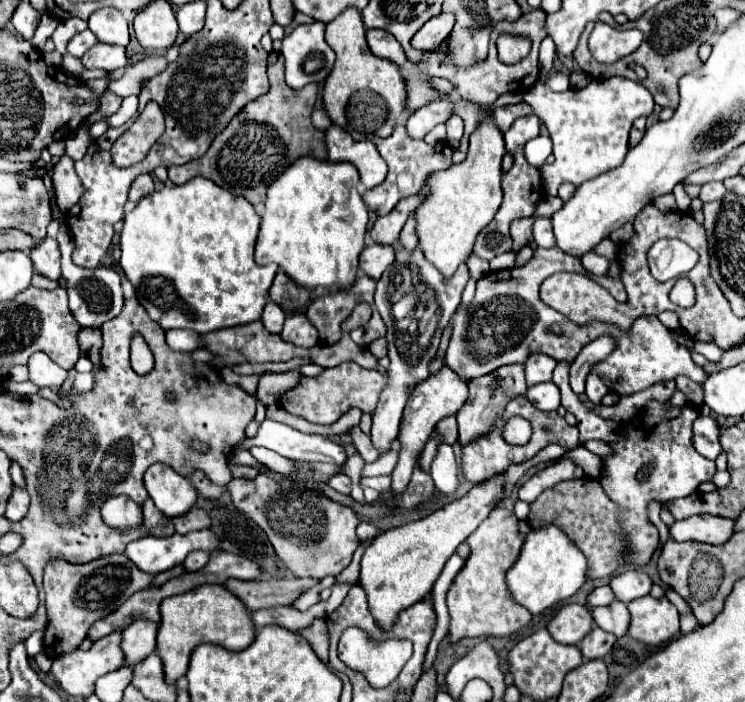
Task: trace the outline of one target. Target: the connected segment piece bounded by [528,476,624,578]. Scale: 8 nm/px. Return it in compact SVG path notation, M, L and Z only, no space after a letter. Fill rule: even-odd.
M584 476L572 482L560 482L560 486L552 486L552 490L544 490L544 494L530 504L528 524L532 528L556 524L588 558L588 578L606 578L620 566L618 556L624 550L616 510L616 504L604 494L600 482Z

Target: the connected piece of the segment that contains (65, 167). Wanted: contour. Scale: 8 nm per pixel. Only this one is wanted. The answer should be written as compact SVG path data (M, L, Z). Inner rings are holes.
M62 156L60 162L52 170L52 184L56 190L58 206L62 212L68 212L84 194L84 186L74 170L74 160L68 156Z

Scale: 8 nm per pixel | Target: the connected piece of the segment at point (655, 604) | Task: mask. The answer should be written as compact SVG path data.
M642 596L638 600L632 600L626 604L630 610L630 628L628 628L628 636L632 636L634 640L640 640L648 646L660 646L668 640L672 640L678 632L680 632L680 614L676 610L676 606L664 596L660 600L652 598L652 596Z

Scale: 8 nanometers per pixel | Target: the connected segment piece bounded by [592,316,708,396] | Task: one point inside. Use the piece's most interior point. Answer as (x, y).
(647, 355)

